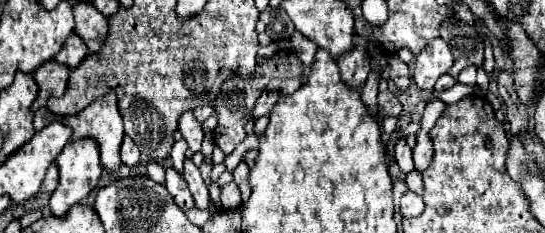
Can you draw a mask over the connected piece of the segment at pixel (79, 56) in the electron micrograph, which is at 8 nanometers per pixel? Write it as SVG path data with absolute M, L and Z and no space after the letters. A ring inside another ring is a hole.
M71 36L71 40L67 40L67 44L63 44L61 52L55 56L57 64L65 64L67 68L77 68L85 58L87 58L87 46L83 44L83 40L79 40L79 36Z

